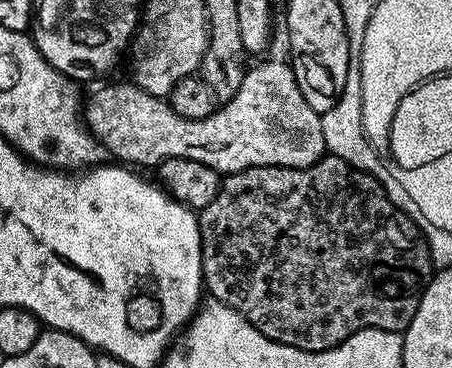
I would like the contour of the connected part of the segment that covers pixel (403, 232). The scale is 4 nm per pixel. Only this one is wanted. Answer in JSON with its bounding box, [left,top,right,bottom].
[197,154,436,352]

